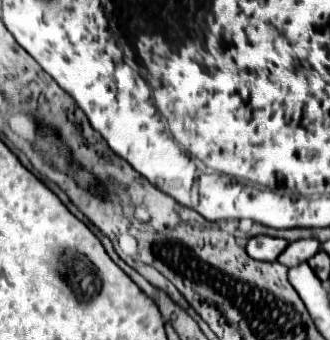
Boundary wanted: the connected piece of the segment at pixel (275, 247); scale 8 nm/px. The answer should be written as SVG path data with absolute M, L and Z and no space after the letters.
M259 235L259 237L251 237L249 239L247 253L249 253L249 257L259 259L259 261L275 261L283 253L285 247L287 247L285 239Z

